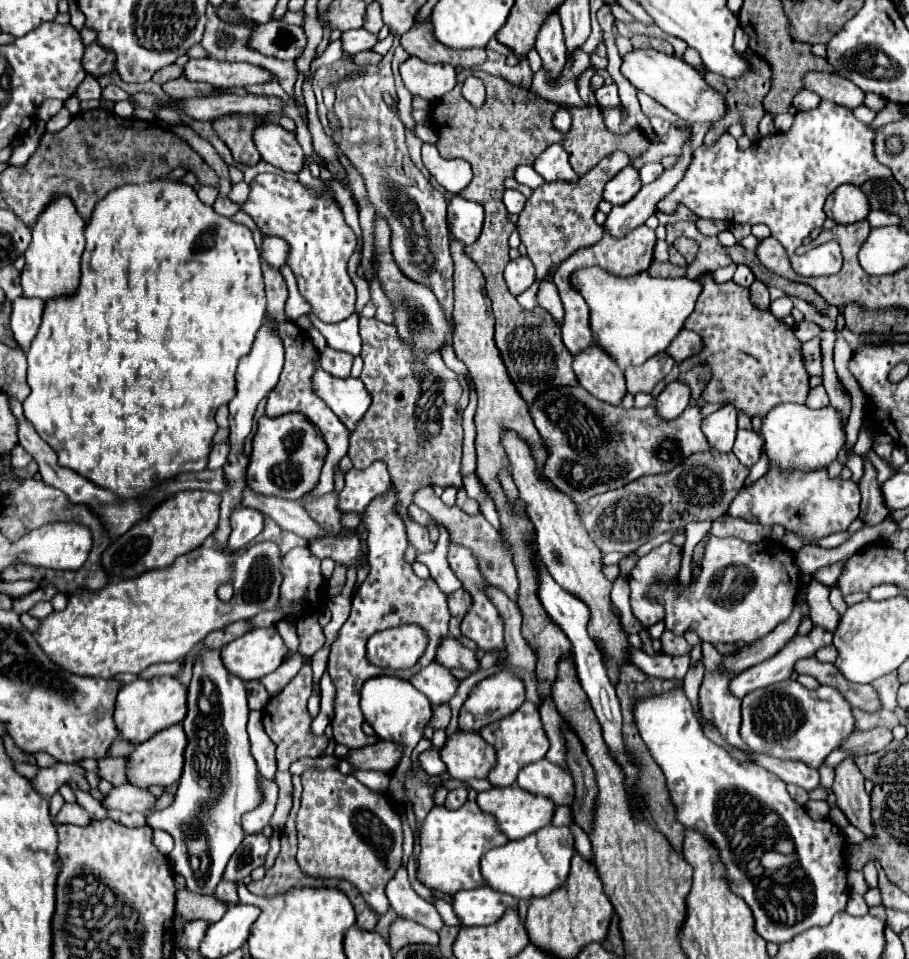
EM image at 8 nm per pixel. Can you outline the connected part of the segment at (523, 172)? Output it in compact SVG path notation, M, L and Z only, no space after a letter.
M520 166L520 168L516 168L516 182L526 184L526 186L530 186L532 190L536 190L538 186L544 184L542 178L536 176L536 170L534 170L532 166Z

